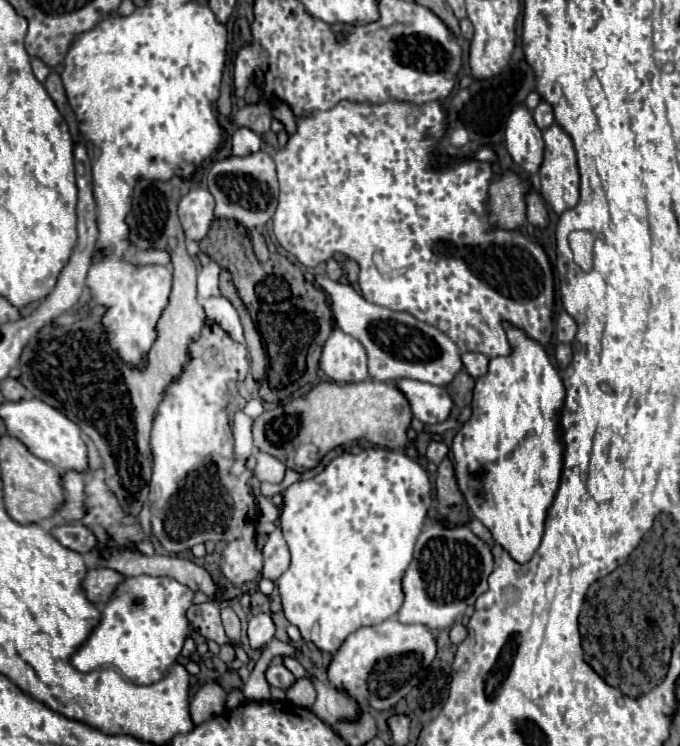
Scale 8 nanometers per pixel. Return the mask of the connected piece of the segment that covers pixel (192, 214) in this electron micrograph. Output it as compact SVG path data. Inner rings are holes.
M193 187L179 201L179 219L185 231L185 237L191 241L201 241L213 221L215 201L205 187Z

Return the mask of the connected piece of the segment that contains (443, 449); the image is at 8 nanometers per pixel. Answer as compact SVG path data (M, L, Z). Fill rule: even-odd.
M434 441L434 444L429 444L426 450L427 458L438 465L448 454L448 447L444 442Z

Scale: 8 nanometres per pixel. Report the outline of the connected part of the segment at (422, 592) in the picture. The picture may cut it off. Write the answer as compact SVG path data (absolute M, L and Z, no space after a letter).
M427 523L417 539L415 545L415 557L409 563L405 575L403 575L403 605L397 611L397 619L401 623L419 623L429 627L431 631L435 629L447 629L451 627L461 615L465 613L467 607L475 603L475 599L487 591L487 577L491 575L493 569L493 555L491 549L485 541L481 541L477 535L471 533L469 527L459 527L459 529L447 529L441 523Z

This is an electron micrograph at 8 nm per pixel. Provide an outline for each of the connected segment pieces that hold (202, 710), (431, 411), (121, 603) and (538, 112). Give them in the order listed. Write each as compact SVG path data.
M205 683L191 701L191 717L195 725L221 715L227 709L227 691L219 683Z
M397 379L395 387L405 395L413 415L423 423L441 423L449 417L453 401L445 387L413 379Z
M127 577L115 591L113 599L103 607L101 623L89 639L75 651L71 665L77 671L93 671L113 667L135 685L151 685L159 681L177 661L189 625L185 611L193 603L193 591L169 577Z
M541 101L537 105L537 109L533 111L533 117L535 117L535 123L537 123L537 127L541 131L547 129L547 127L551 127L553 125L553 109L551 109L551 105L545 103L545 101Z

